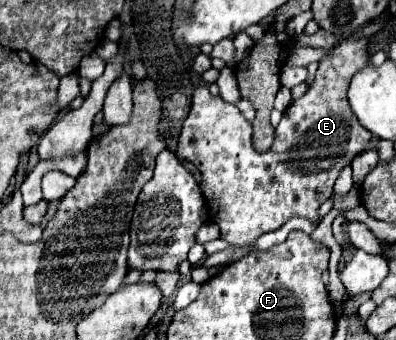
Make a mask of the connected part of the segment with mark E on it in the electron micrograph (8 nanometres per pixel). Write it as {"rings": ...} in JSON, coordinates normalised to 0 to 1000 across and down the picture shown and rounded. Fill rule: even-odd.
{"rings":[[[924,118],[864,124],[838,159],[818,165],[788,253],[758,294],[727,312],[697,371],[687,441],[667,453],[636,435],[636,365],[591,306],[535,282],[520,253],[490,265],[444,459],[505,500],[525,647],[556,665],[561,700],[576,718],[626,718],[672,682],[702,676],[742,635],[798,641],[808,600],[838,576],[838,547],[859,500],[939,418],[939,394],[884,329],[874,294],[894,212],[924,188]]]}

